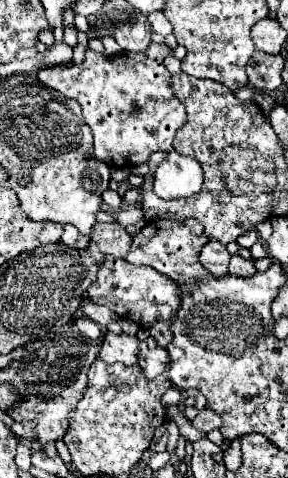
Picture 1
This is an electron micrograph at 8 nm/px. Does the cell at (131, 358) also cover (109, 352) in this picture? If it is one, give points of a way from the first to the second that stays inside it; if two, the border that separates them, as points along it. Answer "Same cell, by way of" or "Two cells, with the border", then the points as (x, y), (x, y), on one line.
Same cell, by way of (120, 357)

